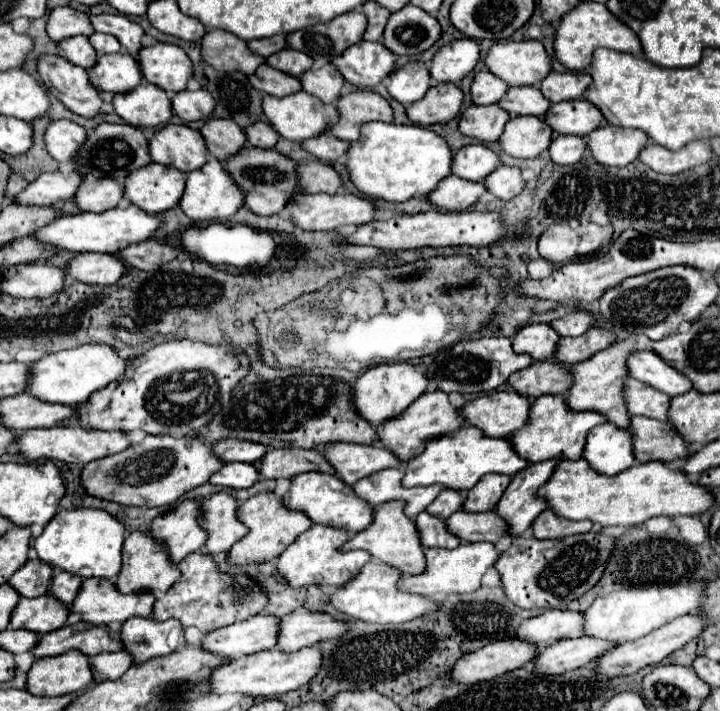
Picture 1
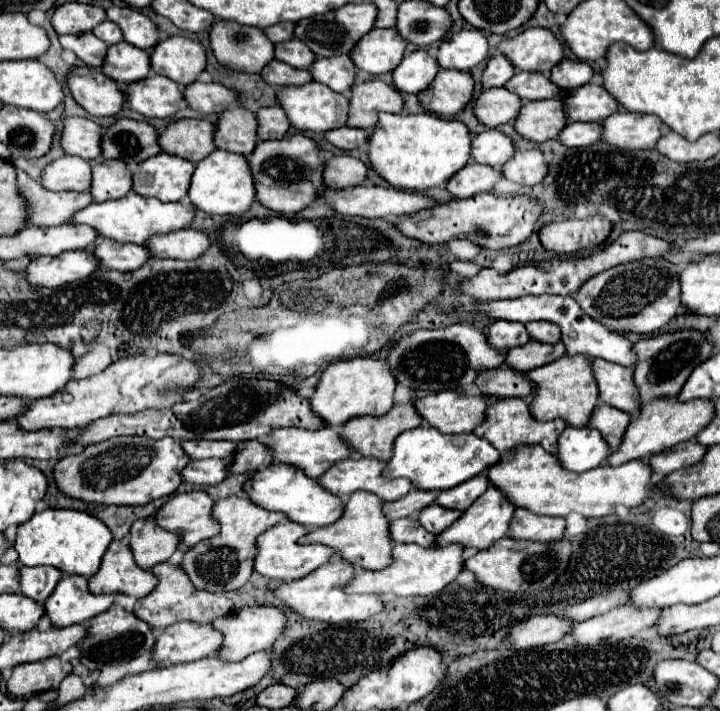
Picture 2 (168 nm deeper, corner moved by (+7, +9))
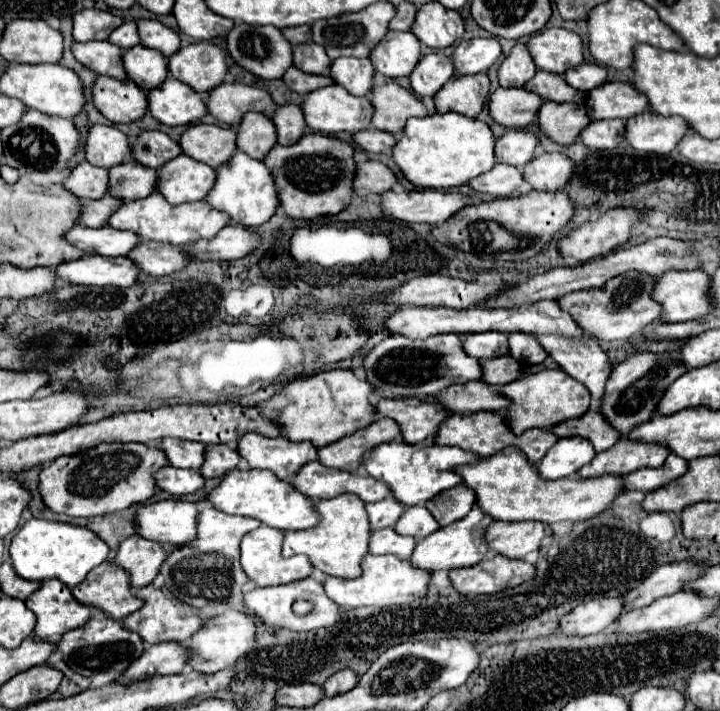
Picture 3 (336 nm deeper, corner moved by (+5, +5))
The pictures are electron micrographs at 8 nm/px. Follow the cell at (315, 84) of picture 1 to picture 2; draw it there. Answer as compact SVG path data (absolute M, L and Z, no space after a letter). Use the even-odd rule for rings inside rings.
M347 55L331 57L331 59L315 59L311 67L311 75L317 83L331 87L337 93L349 93L355 81L355 67Z

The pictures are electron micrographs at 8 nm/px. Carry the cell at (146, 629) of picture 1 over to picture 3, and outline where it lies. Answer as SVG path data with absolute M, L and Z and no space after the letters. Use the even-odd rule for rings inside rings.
M97 611L83 627L67 631L55 647L63 653L63 661L67 667L83 677L93 677L97 673L123 673L131 661L135 661L143 653L143 641L137 633L123 629L121 621L109 619L105 613Z

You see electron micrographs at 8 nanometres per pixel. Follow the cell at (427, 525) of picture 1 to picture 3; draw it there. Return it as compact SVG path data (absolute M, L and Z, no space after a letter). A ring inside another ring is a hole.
M391 527L373 531L369 539L371 555L397 555L399 559L409 559L413 549L415 549L415 539L401 537Z

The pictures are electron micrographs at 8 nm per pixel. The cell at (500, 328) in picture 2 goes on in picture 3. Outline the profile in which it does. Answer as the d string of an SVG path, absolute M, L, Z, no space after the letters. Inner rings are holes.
M473 333L463 337L463 347L467 355L475 359L493 359L507 355L507 335L501 333Z

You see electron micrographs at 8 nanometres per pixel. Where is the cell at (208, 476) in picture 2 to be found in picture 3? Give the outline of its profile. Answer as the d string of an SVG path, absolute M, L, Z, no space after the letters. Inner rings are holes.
M167 465L155 473L155 485L169 495L187 495L201 489L205 479L197 469L177 469Z

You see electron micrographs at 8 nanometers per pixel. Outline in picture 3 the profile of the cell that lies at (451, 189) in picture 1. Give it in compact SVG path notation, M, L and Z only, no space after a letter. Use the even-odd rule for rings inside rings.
M497 163L497 167L493 167L493 171L487 171L485 175L479 175L477 179L469 181L471 189L491 193L497 197L513 195L521 183L523 183L521 169L507 165L507 163Z

